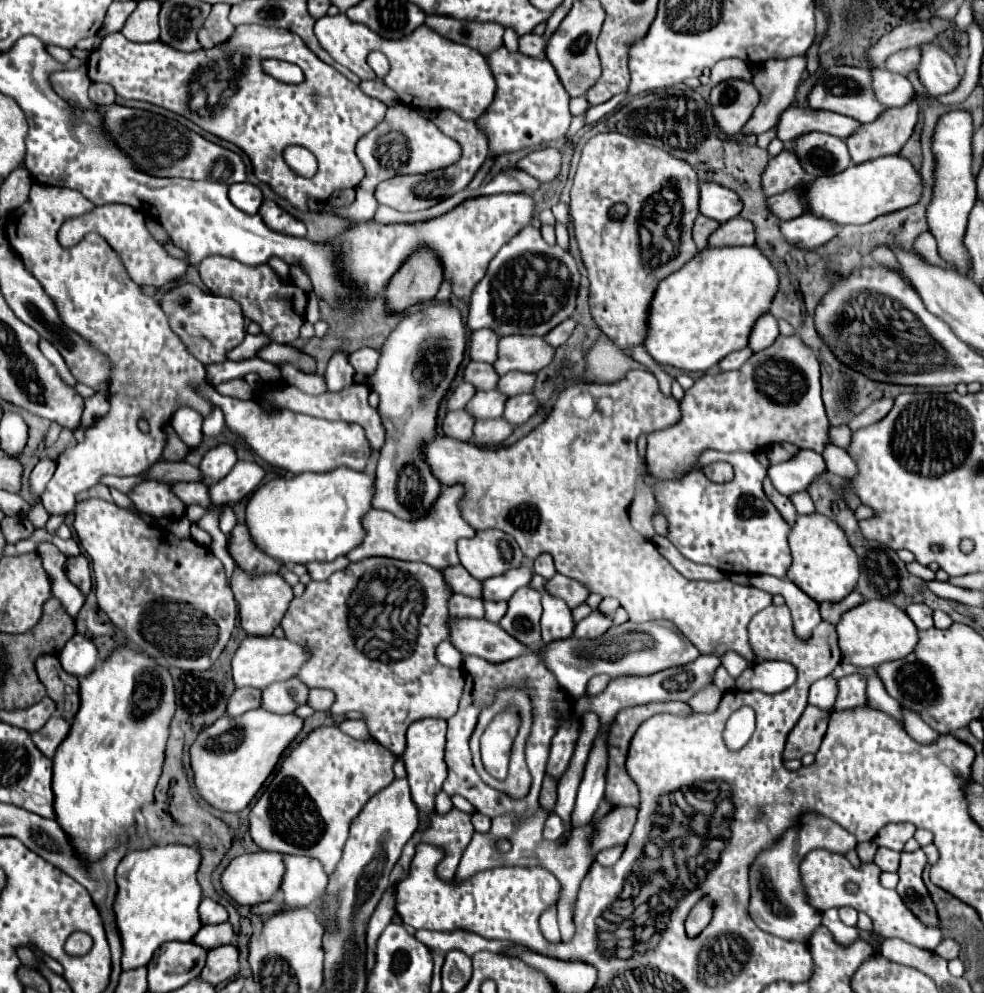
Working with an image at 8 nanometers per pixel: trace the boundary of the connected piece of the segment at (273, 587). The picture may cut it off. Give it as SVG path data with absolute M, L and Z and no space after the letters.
M238 567L234 569L234 575L232 575L232 593L234 593L236 603L238 603L242 629L252 637L268 637L268 635L272 635L272 631L280 625L280 619L286 613L290 601L294 599L292 587L282 579L282 575L270 573L270 575L252 577L252 575L244 573Z

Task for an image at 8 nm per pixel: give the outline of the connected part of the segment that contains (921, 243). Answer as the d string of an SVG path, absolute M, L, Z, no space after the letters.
M926 231L922 233L916 241L914 241L914 247L912 247L916 253L920 253L926 261L938 265L938 267L944 267L944 269L952 269L948 263L942 263L942 259L938 259L938 249L936 249L936 243L932 239L932 235Z

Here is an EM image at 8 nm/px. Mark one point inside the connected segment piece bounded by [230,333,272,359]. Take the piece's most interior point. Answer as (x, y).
(252, 344)

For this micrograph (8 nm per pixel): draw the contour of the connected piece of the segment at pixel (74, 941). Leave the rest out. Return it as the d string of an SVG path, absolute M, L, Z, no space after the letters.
M72 933L72 937L66 943L68 955L84 955L92 947L92 937L86 933Z

